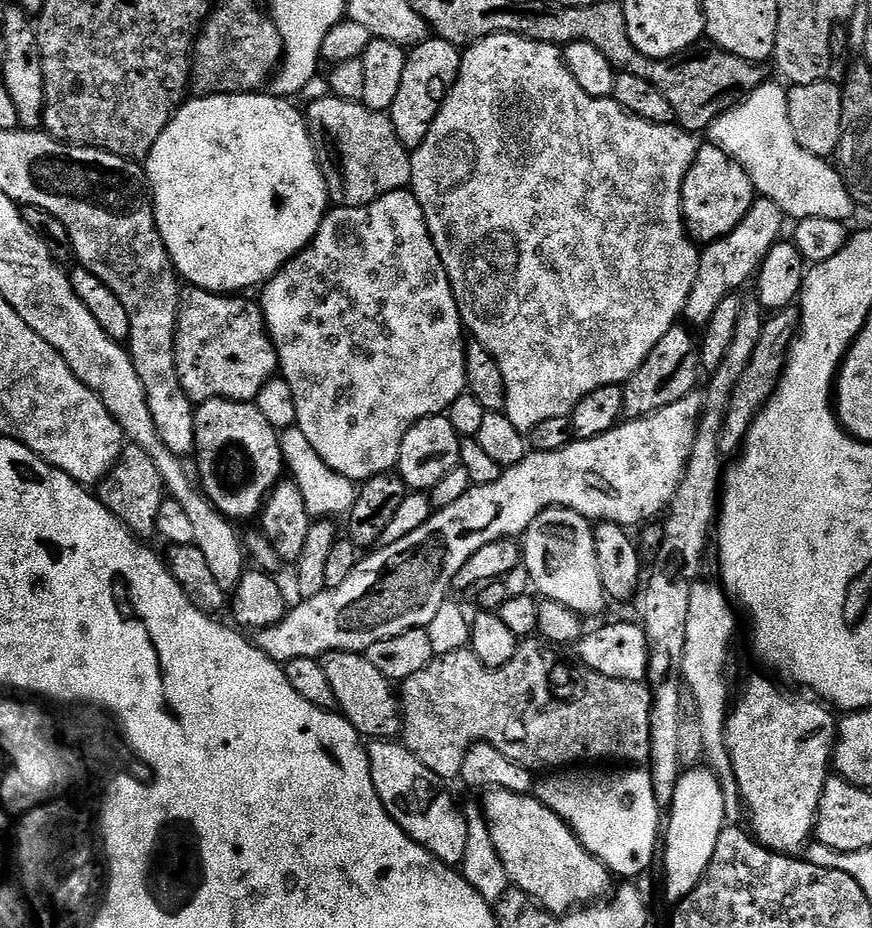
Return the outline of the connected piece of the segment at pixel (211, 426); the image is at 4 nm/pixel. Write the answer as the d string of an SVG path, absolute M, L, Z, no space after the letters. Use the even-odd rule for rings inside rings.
M207 400L196 408L196 451L194 461L200 467L198 484L209 502L223 516L233 522L259 517L272 494L272 489L280 483L286 472L284 451L280 445L280 432L266 420L255 403L242 400Z

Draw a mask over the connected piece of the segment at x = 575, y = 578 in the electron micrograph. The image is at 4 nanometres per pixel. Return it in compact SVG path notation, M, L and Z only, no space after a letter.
M548 508L542 514L538 514L538 518L530 522L528 531L522 537L522 564L529 572L531 587L543 599L562 602L562 606L570 606L570 610L579 612L585 618L591 618L595 612L603 610L606 597L602 574L598 566L594 528L582 514L569 508Z

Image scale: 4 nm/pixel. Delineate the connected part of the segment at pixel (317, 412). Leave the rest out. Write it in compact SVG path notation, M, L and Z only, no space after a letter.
M411 190L391 192L366 206L357 208L333 207L320 224L318 234L301 252L278 274L274 274L267 284L263 285L258 297L261 312L264 313L264 324L268 328L268 336L276 348L276 357L280 363L278 372L283 380L290 384L294 394L294 405L297 407L295 427L306 434L306 442L318 450L318 458L330 466L338 474L353 482L365 482L374 476L391 473L398 462L398 454L402 446L402 438L416 425L417 420L427 416L439 416L447 413L448 407L466 391L466 329L460 319L460 311L450 286L450 278L446 274L446 266L442 266L442 258L432 241L430 230L426 226L426 218L422 214L422 206Z

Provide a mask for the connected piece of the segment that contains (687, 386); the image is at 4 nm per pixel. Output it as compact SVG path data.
M688 326L671 328L658 341L658 346L650 350L646 362L623 385L624 416L629 420L637 420L643 416L662 410L662 406L670 406L674 402L682 402L697 391L696 383L702 373L702 344L692 337L693 329Z

